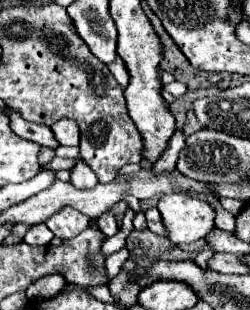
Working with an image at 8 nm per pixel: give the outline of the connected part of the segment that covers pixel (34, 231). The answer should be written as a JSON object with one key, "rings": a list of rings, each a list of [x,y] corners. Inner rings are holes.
{"rings":[[[38,223],[38,225],[32,225],[28,229],[28,233],[24,235],[24,243],[28,243],[28,245],[48,245],[52,237],[54,237],[52,231],[44,223]]]}

